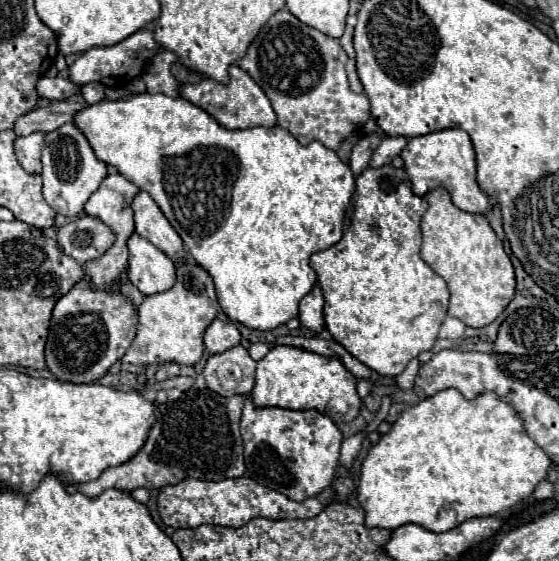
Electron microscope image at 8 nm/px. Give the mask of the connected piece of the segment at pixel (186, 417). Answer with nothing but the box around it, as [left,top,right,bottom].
[69,388,245,498]

